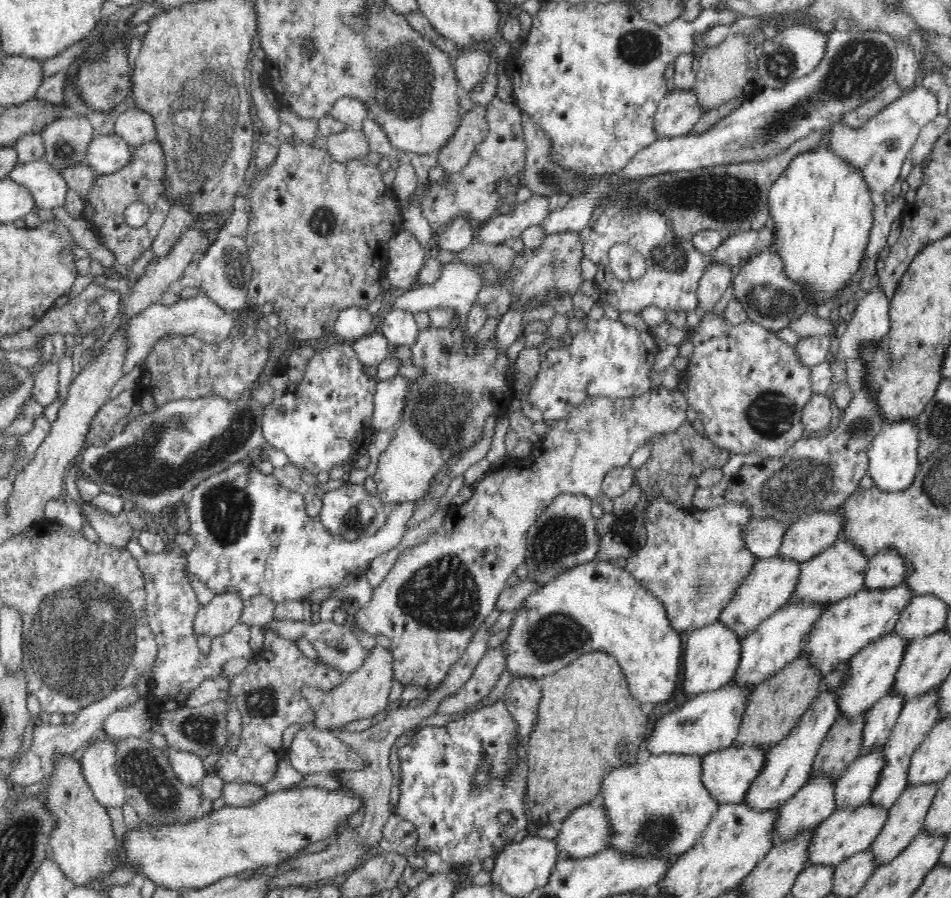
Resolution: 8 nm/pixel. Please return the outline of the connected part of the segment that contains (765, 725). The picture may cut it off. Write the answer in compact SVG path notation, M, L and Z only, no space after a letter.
M802 656L794 659L780 672L766 678L765 682L753 689L752 694L747 699L746 708L743 711L743 719L732 745L738 748L754 746L755 748L766 750L766 748L770 748L775 743L780 742L787 734L790 734L791 730L798 724L800 717L809 709L810 704L812 704L819 692L822 678L823 676L815 672L815 669L811 668Z

